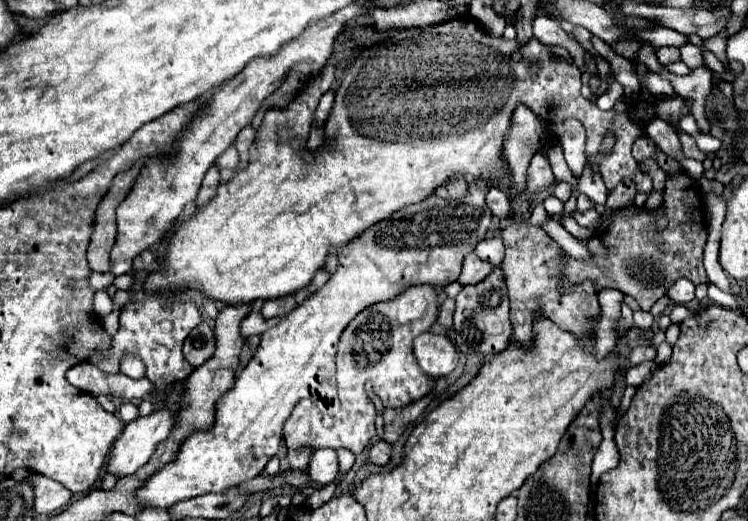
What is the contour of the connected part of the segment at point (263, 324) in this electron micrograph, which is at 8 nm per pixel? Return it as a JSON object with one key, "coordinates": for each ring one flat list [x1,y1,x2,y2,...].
{"coordinates":[[251,313,249,317,245,317,245,321,241,323,241,333,243,337,251,337,251,335,261,335,267,329,271,329,273,325,277,325,279,319,265,319,261,317,261,313]]}

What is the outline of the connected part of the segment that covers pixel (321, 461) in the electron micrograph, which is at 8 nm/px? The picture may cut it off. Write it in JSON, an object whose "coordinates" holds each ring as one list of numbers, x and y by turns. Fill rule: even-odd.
{"coordinates":[[317,449,311,455,311,463,309,463,309,471,311,477,319,483,319,485,329,485,335,481,339,465,337,465,337,453,333,449]]}

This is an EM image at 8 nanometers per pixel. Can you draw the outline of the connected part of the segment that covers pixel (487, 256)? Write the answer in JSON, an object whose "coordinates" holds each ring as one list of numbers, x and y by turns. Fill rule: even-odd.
{"coordinates":[[491,237,491,239,483,239,483,241,475,247,475,253,477,253,477,257,481,257,483,261,489,261,493,267,501,267,505,247,503,247,503,241,501,241,499,237]]}

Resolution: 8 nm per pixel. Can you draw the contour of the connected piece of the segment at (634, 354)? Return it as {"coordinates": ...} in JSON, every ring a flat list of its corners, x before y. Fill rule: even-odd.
{"coordinates":[[637,347,637,349,631,351,629,361,631,361,631,365,635,367,635,365,639,365,639,363,645,363,645,361,649,361,649,359,655,359,655,355,657,355,657,351,655,351,653,347]]}

